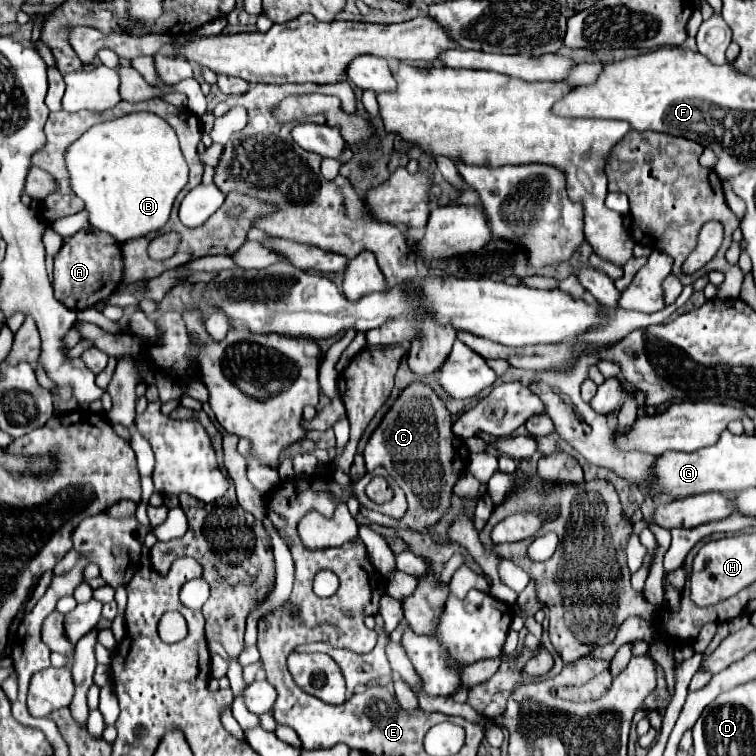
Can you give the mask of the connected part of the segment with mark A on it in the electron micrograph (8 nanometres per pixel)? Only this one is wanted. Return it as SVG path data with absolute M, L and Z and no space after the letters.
M93 229L77 231L73 237L63 241L63 247L55 255L55 271L53 271L53 287L55 299L69 309L81 311L95 307L99 301L107 301L119 287L123 279L123 257L121 245L105 235L105 245L97 241L95 235L101 235Z

